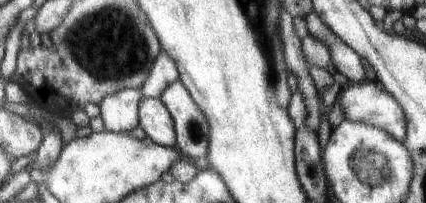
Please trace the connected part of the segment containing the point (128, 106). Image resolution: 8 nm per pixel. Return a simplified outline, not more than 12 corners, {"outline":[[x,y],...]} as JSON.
{"outline":[[139,88],[107,95],[98,105],[107,130],[138,124]]}

